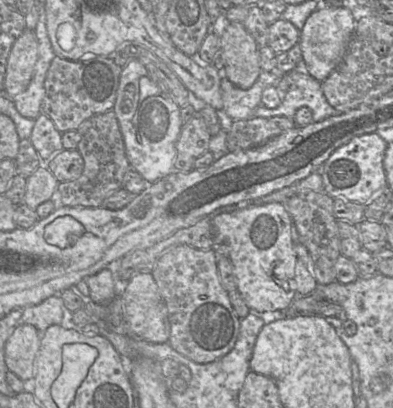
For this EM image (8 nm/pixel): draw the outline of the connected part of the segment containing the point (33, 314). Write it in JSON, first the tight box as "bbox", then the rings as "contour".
{"bbox":[21,295,63,332],"contour":[[[60,295],[48,297],[37,305],[23,308],[21,323],[33,325],[39,332],[44,332],[51,325],[62,323],[63,305]]]}

